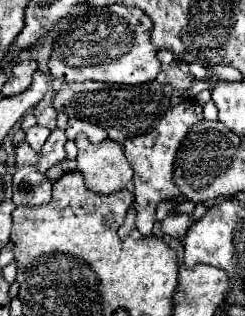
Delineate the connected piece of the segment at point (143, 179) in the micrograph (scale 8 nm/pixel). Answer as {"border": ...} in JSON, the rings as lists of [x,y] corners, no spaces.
{"border":[[[183,99],[179,105],[169,107],[169,111],[163,115],[163,119],[157,123],[157,127],[145,135],[135,135],[125,139],[123,149],[125,155],[135,171],[133,183],[135,183],[135,203],[137,203],[137,221],[135,227],[143,235],[151,235],[153,223],[155,223],[155,207],[171,197],[179,197],[181,191],[177,189],[177,183],[173,179],[173,167],[175,167],[175,155],[187,137],[189,129],[197,125],[203,119],[203,107],[195,99]]]}

